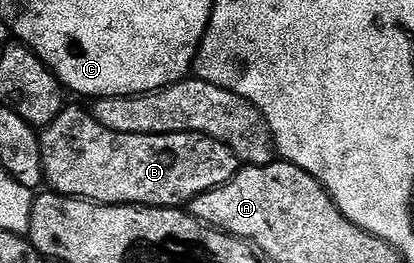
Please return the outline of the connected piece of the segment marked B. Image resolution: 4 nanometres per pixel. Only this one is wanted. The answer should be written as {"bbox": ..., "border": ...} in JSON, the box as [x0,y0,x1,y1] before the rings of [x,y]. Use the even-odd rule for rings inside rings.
{"bbox":[41,105,240,207],"border":[[[67,105],[52,120],[52,124],[41,131],[42,163],[45,181],[55,194],[69,198],[85,198],[88,202],[100,202],[104,206],[168,206],[185,207],[193,198],[228,184],[236,176],[240,163],[236,152],[218,138],[203,134],[125,134],[114,132],[100,124],[89,109]]]}

